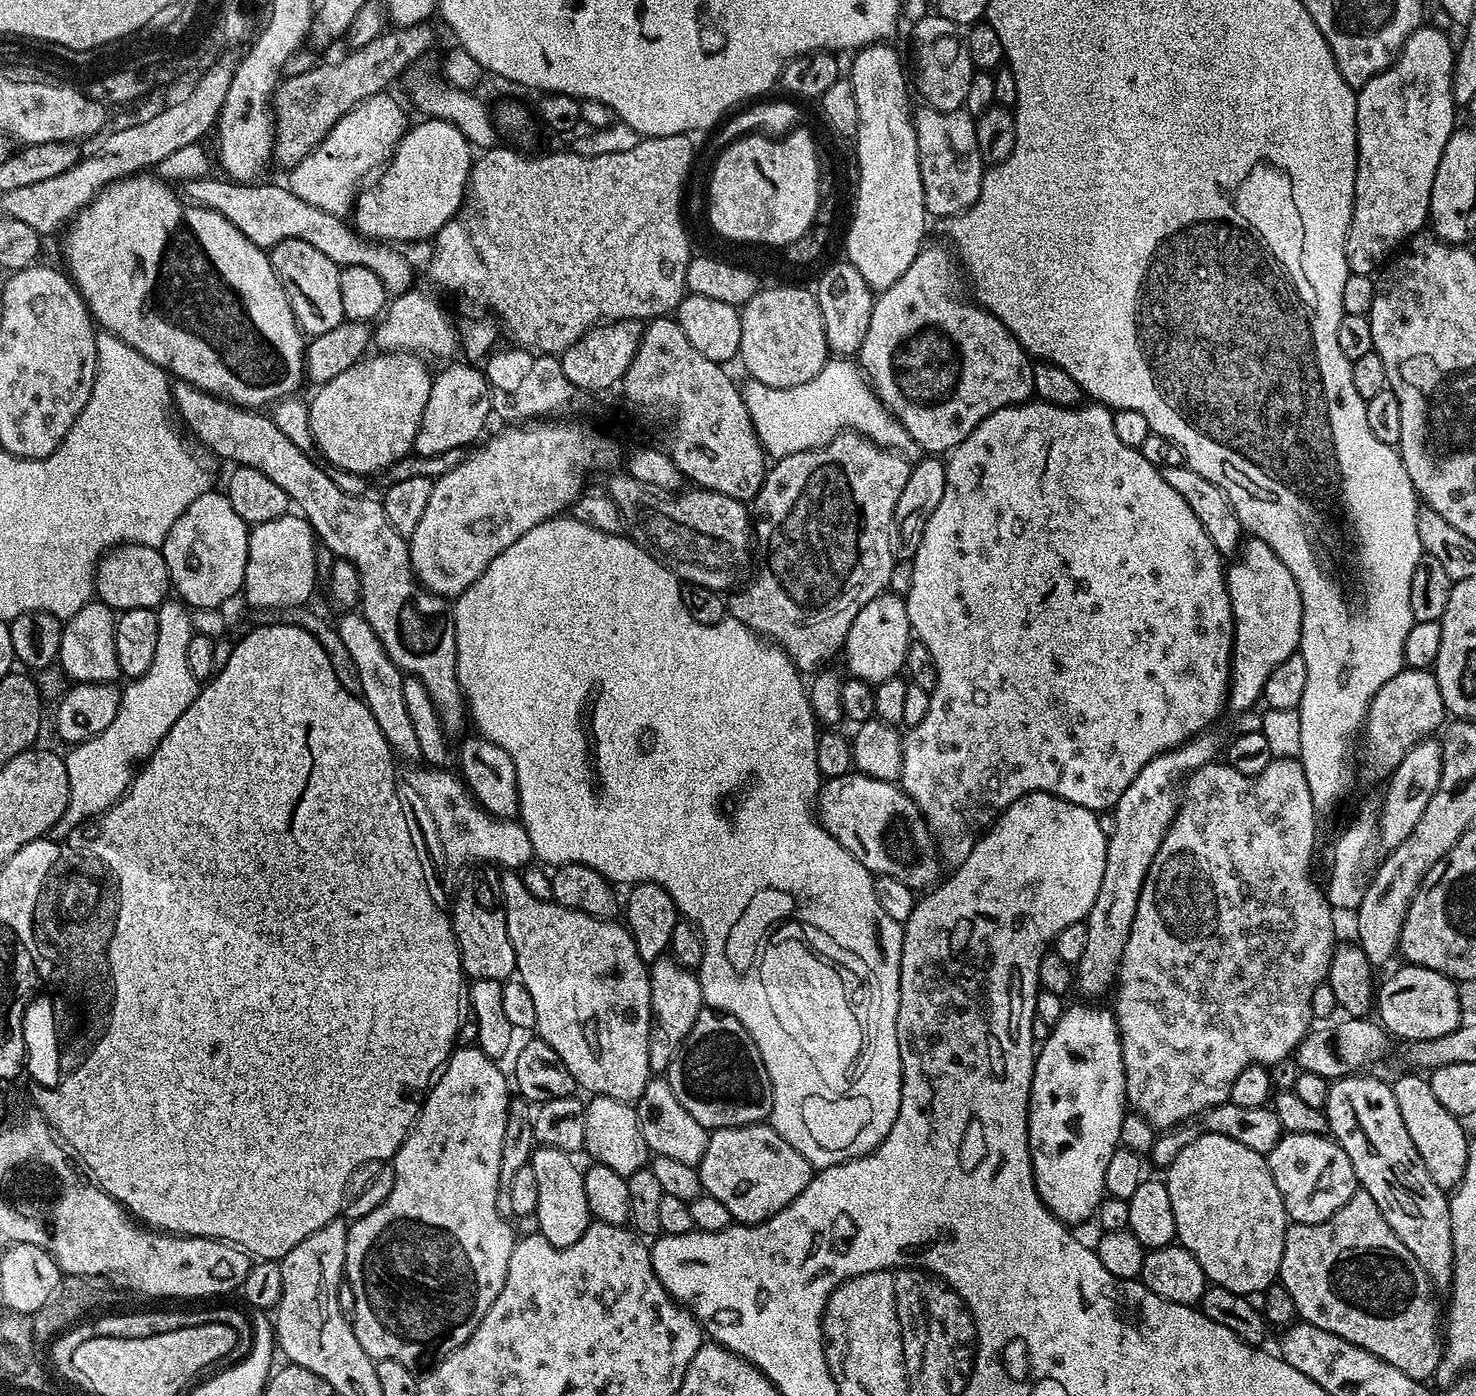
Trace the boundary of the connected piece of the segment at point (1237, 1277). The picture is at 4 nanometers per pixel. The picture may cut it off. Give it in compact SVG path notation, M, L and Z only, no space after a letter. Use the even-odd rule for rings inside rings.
M1204 1132L1168 1165L1166 1183L1170 1206L1174 1206L1176 1240L1181 1248L1194 1254L1198 1266L1202 1266L1205 1276L1215 1287L1252 1298L1255 1292L1256 1295L1262 1294L1271 1284L1277 1283L1282 1266L1284 1235L1290 1221L1265 1157L1250 1150L1250 1146L1242 1146L1242 1142L1234 1142L1234 1138Z

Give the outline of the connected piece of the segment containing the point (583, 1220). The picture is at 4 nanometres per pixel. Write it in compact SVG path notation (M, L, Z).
M533 1147L530 1161L538 1181L538 1206L536 1217L540 1227L539 1235L559 1248L574 1246L582 1234L586 1234L592 1215L586 1202L586 1186L581 1165L576 1165L571 1155L553 1148Z

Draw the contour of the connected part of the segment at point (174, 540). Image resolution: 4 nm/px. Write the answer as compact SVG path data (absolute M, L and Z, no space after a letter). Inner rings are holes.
M206 491L186 506L182 518L170 528L162 547L171 587L192 610L220 608L244 587L250 526L234 514L227 495L216 491Z

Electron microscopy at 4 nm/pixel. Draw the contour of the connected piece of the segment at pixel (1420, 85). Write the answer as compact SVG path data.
M1422 26L1414 30L1414 34L1408 39L1399 56L1384 72L1372 76L1363 84L1356 94L1356 185L1354 186L1354 206L1352 207L1352 221L1348 227L1348 237L1344 243L1346 250L1346 262L1351 274L1372 276L1407 241L1429 223L1428 207L1430 206L1430 186L1434 186L1434 170L1438 170L1438 162L1442 158L1442 150L1446 142L1452 137L1457 127L1456 111L1458 105L1452 93L1452 71L1456 65L1456 52L1454 44L1448 41L1449 33L1433 26Z

